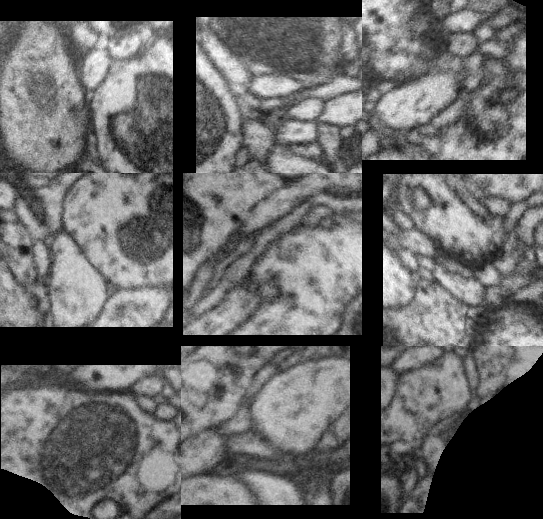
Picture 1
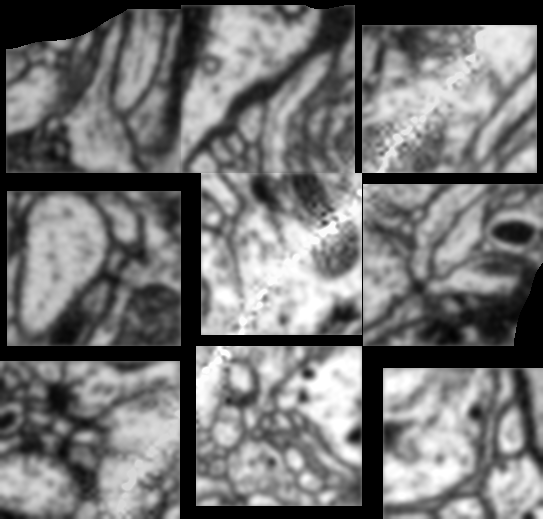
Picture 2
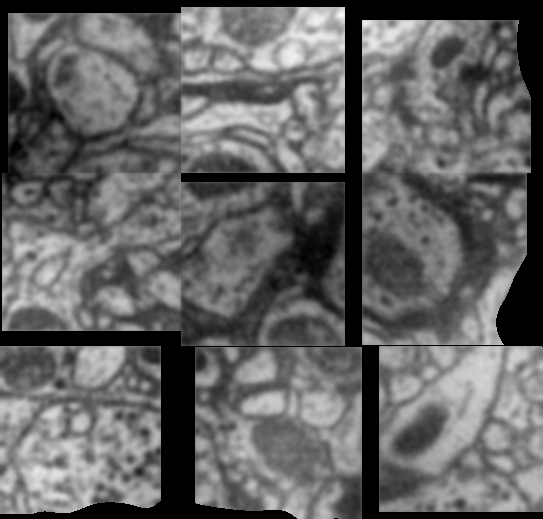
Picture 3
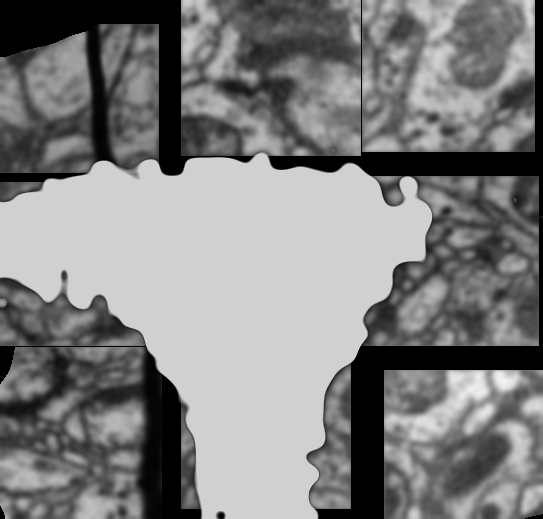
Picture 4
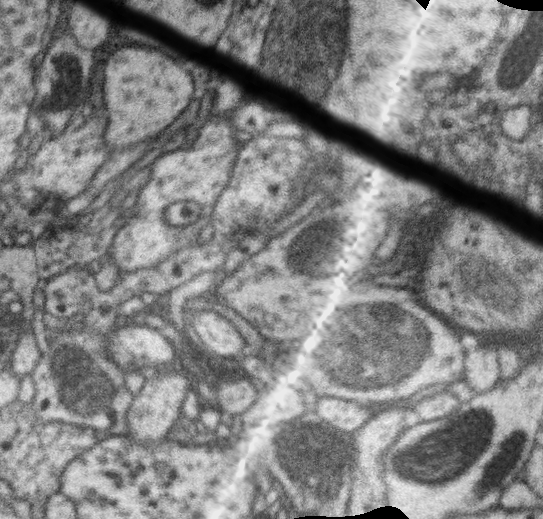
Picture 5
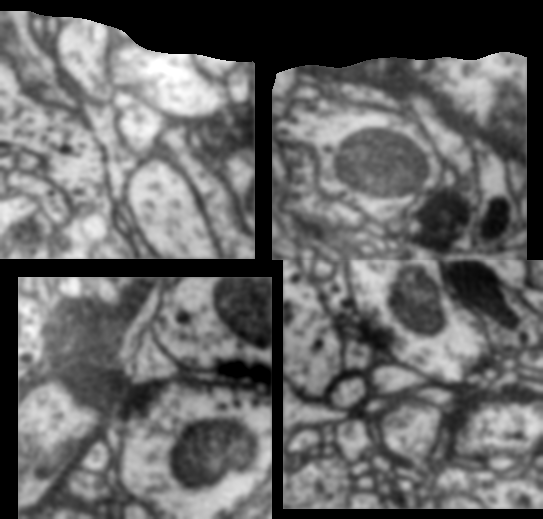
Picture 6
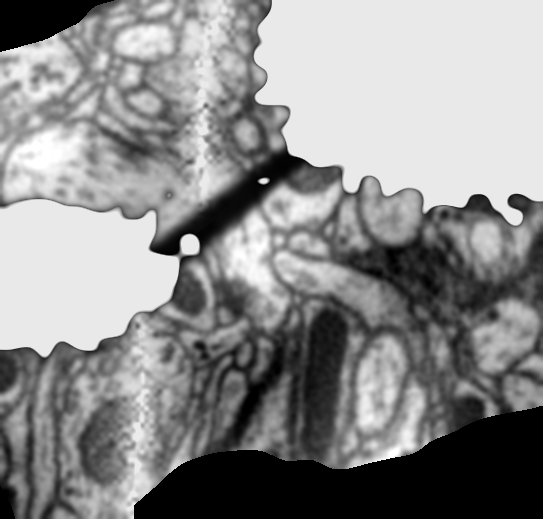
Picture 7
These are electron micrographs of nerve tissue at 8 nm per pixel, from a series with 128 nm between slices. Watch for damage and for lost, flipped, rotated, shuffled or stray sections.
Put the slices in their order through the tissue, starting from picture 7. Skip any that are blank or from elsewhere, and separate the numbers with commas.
7, 2, 6, 4, 1, 5, 3

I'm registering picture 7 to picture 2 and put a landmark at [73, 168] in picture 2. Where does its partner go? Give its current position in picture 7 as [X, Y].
[403, 281]

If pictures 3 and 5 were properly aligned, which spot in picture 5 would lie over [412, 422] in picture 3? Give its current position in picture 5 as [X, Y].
[440, 441]

